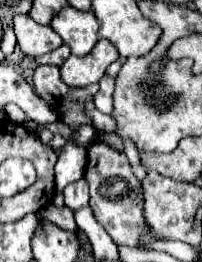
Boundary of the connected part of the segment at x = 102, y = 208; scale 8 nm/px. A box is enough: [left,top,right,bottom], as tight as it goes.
[86,144,144,246]

